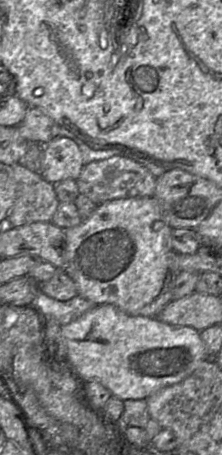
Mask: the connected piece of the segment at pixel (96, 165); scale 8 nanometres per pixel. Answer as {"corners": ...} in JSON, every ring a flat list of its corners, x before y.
{"corners":[[114,156,84,165,76,183,80,194,100,205,121,198,152,197,155,193,156,180,157,178,141,164,125,157]]}

